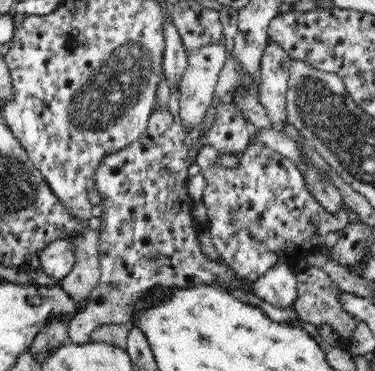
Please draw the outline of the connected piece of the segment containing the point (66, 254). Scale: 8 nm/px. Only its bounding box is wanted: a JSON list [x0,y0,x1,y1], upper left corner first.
[38,237,75,279]

